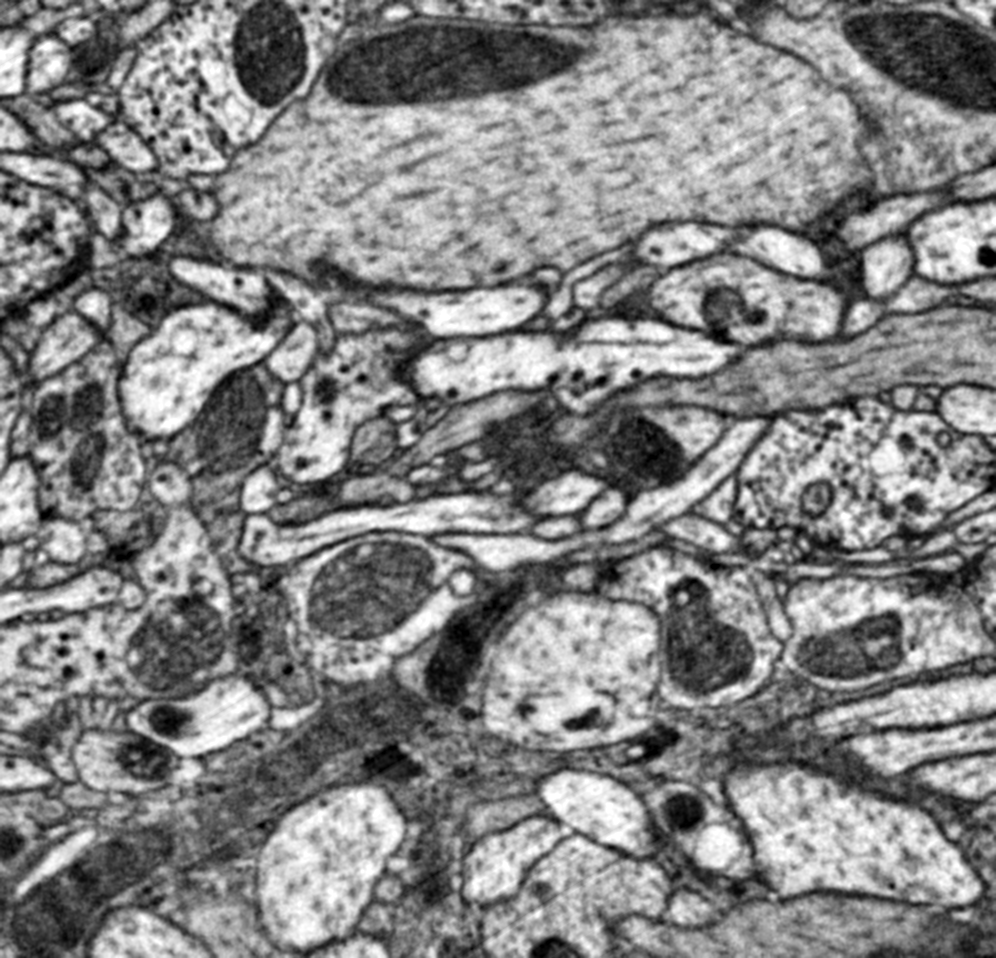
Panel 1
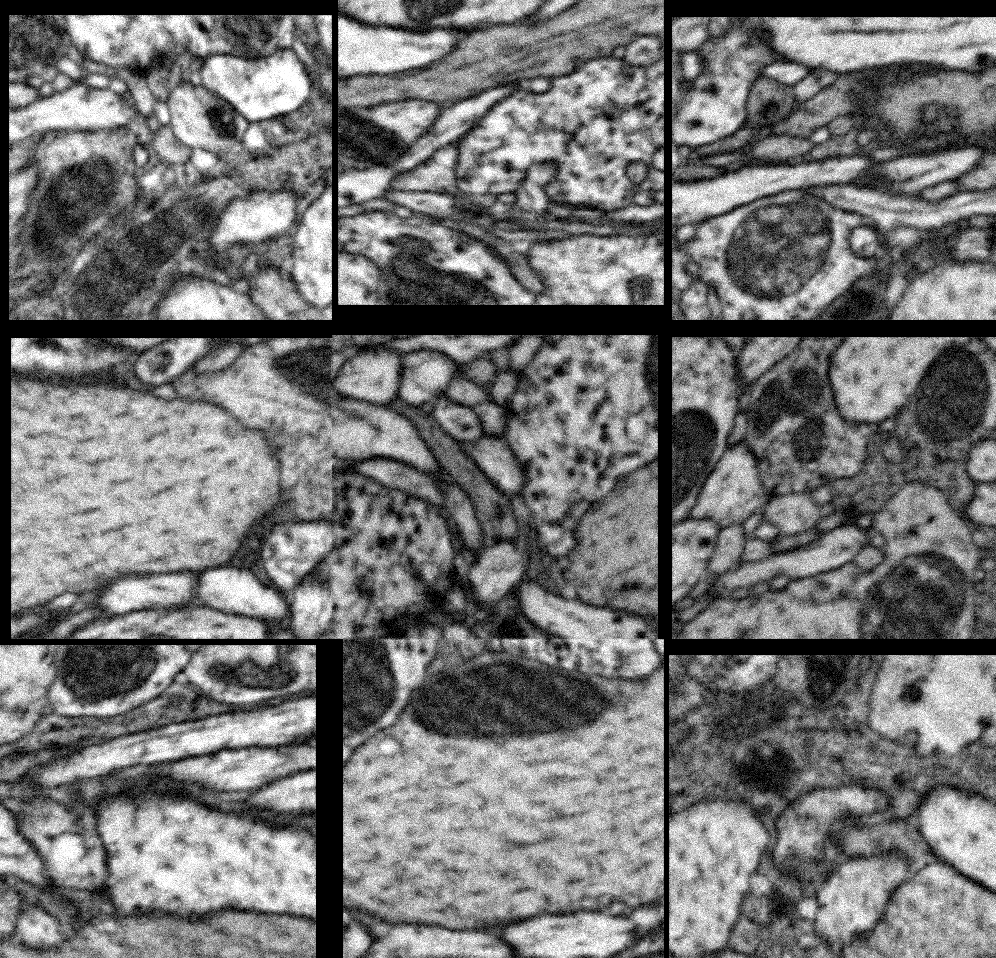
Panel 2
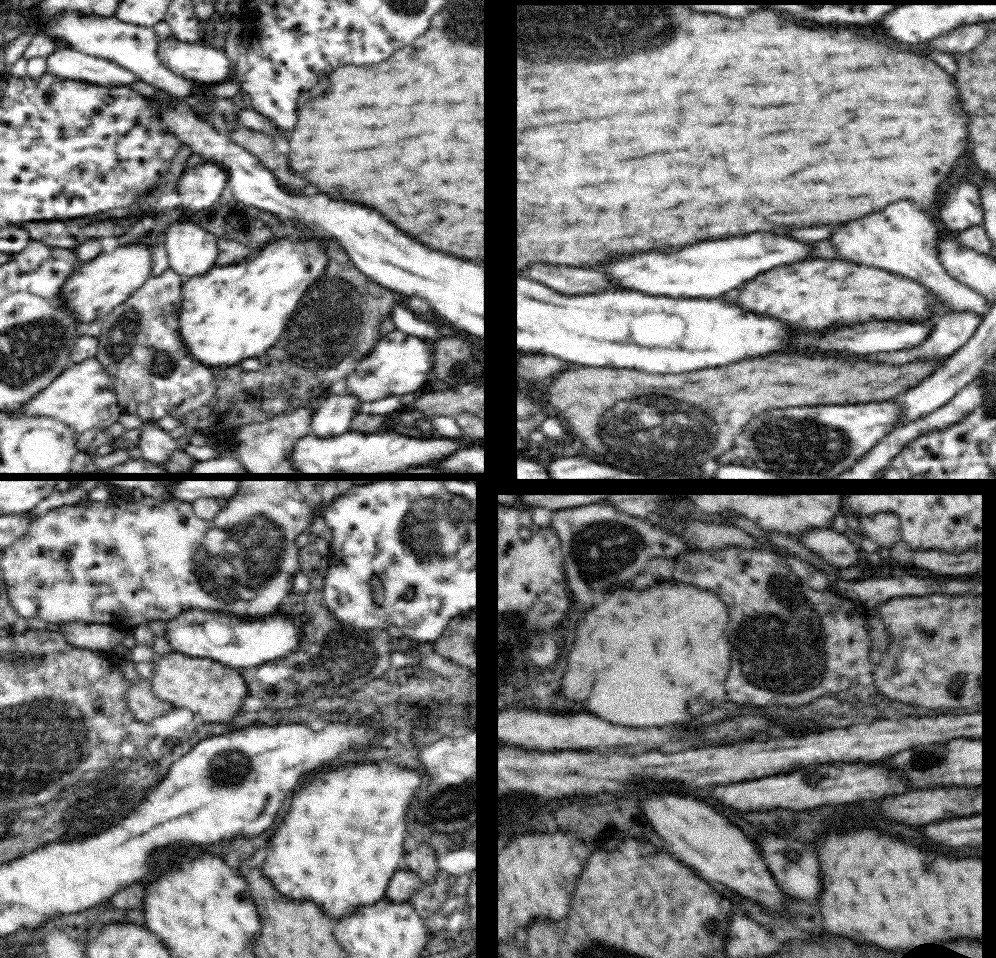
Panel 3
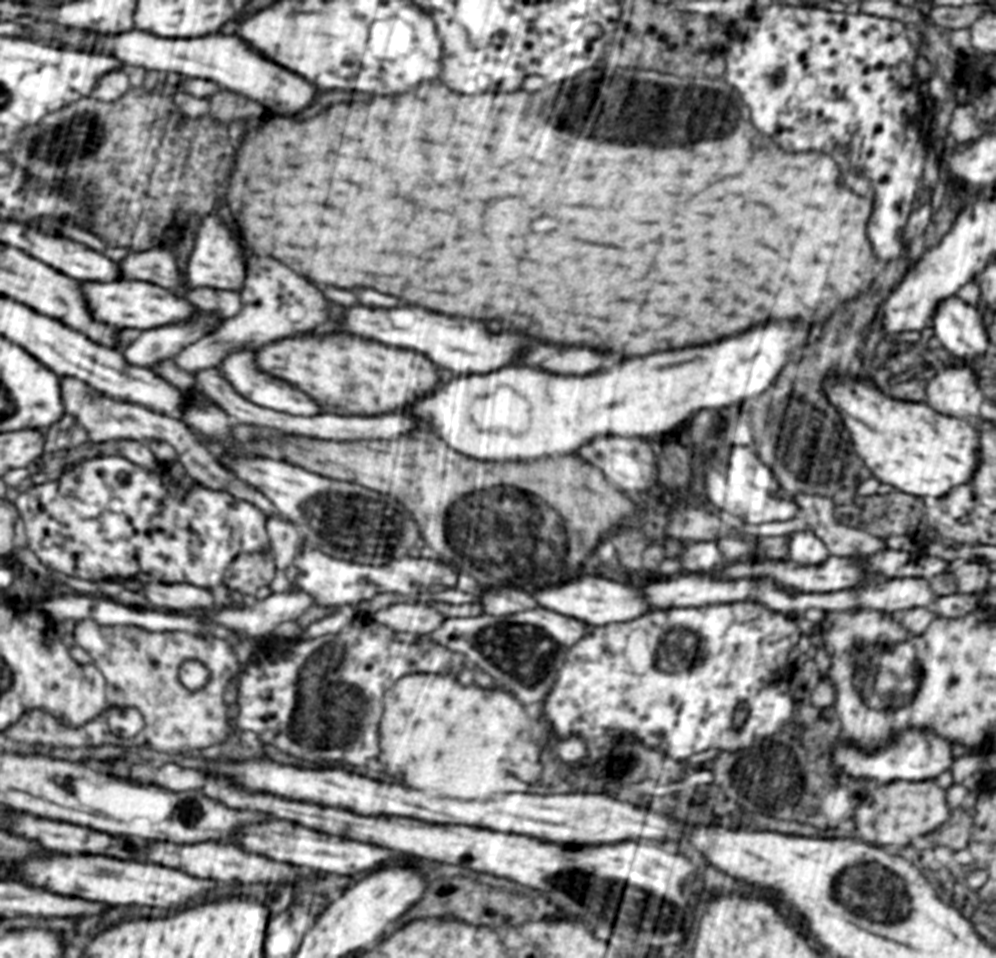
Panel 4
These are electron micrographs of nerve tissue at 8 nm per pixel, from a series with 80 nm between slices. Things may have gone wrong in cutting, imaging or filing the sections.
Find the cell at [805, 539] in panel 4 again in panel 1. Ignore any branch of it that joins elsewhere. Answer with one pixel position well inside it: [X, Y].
[260, 489]

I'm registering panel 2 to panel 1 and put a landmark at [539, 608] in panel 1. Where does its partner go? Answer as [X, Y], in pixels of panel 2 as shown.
[930, 271]

